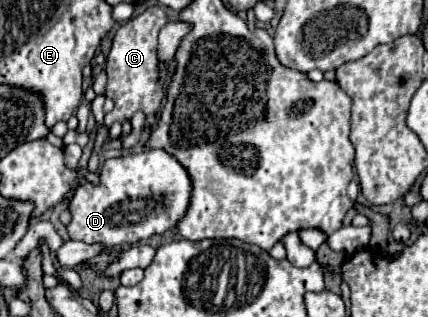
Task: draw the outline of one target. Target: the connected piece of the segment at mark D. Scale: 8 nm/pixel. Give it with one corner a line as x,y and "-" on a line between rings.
162,148
106,160
100,168
100,178
100,186
80,184
68,206
72,214
68,234
72,240
88,244
102,242
106,248
122,242
136,244
152,234
164,234
176,228
188,212
192,178
188,170

